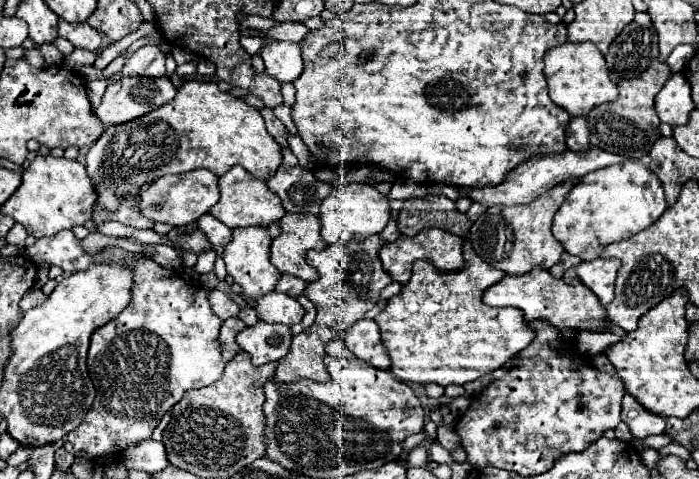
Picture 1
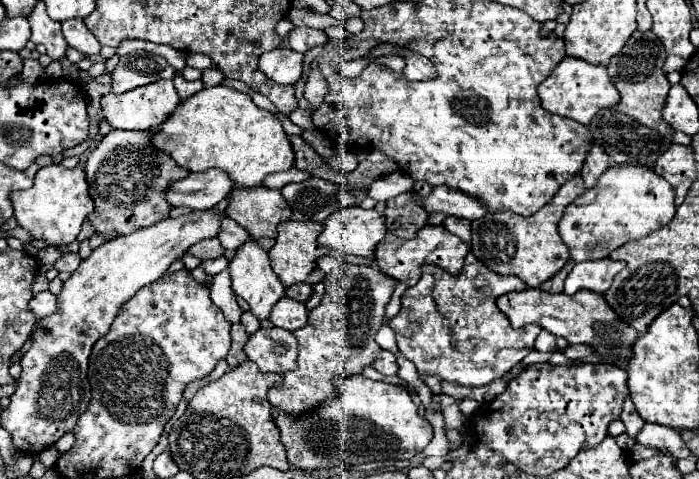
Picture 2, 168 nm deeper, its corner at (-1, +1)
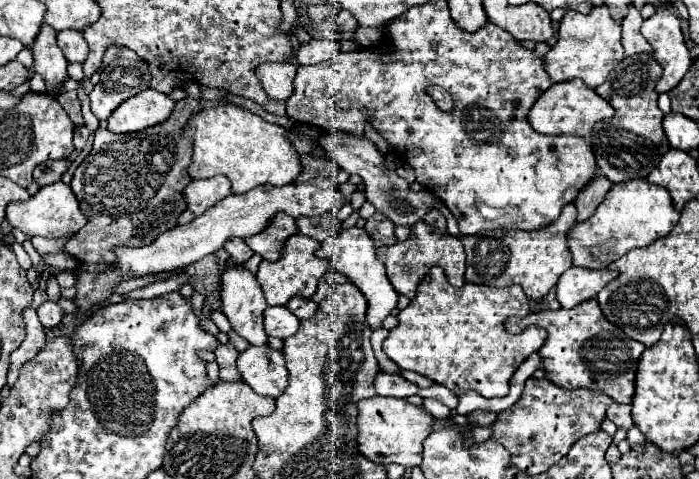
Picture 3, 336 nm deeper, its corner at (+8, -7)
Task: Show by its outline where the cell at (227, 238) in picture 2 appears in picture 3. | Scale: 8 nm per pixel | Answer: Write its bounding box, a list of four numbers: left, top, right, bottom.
[224,238,254,264]

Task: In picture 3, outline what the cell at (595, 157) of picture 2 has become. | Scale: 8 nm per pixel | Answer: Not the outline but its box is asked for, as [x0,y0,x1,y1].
[574,174,612,222]

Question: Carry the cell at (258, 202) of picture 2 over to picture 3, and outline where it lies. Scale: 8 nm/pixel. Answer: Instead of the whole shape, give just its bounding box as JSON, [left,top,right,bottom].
[244,212,296,262]

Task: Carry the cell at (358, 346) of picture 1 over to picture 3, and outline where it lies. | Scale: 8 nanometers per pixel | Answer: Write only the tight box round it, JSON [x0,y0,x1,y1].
[374,372,418,398]

